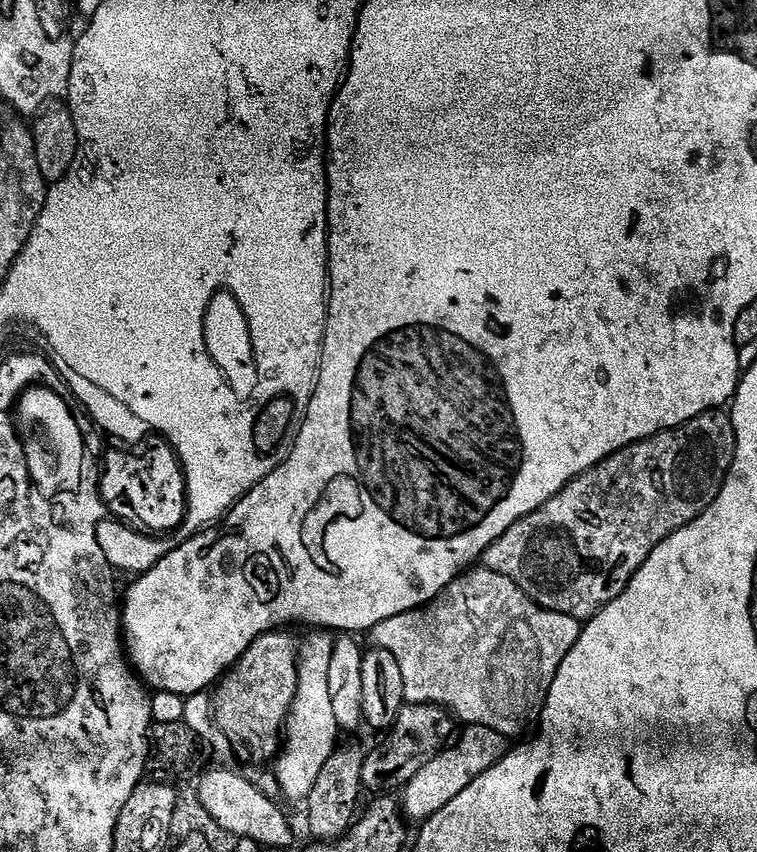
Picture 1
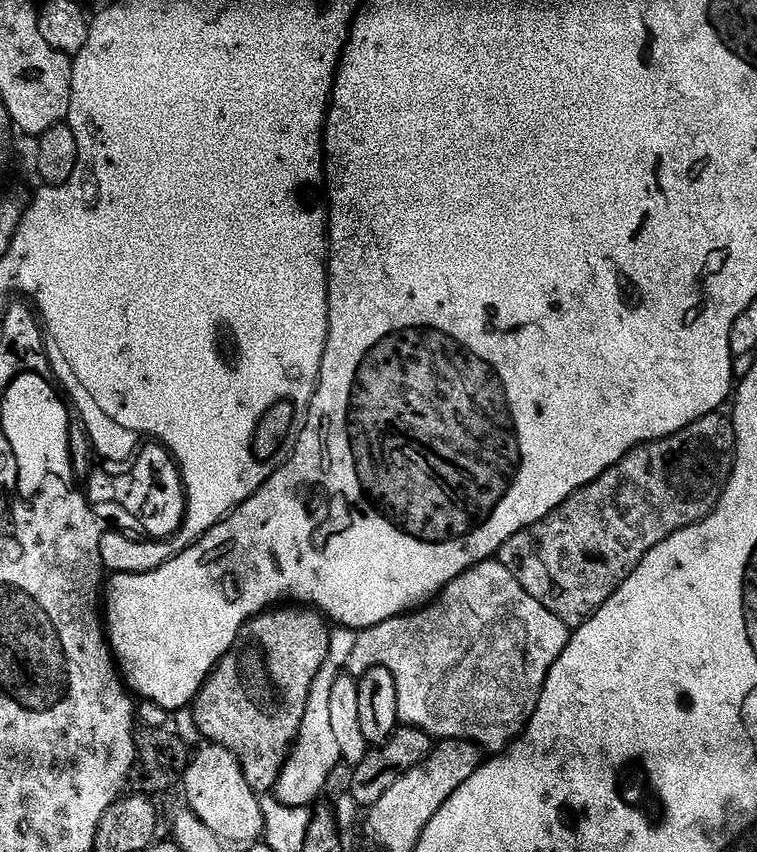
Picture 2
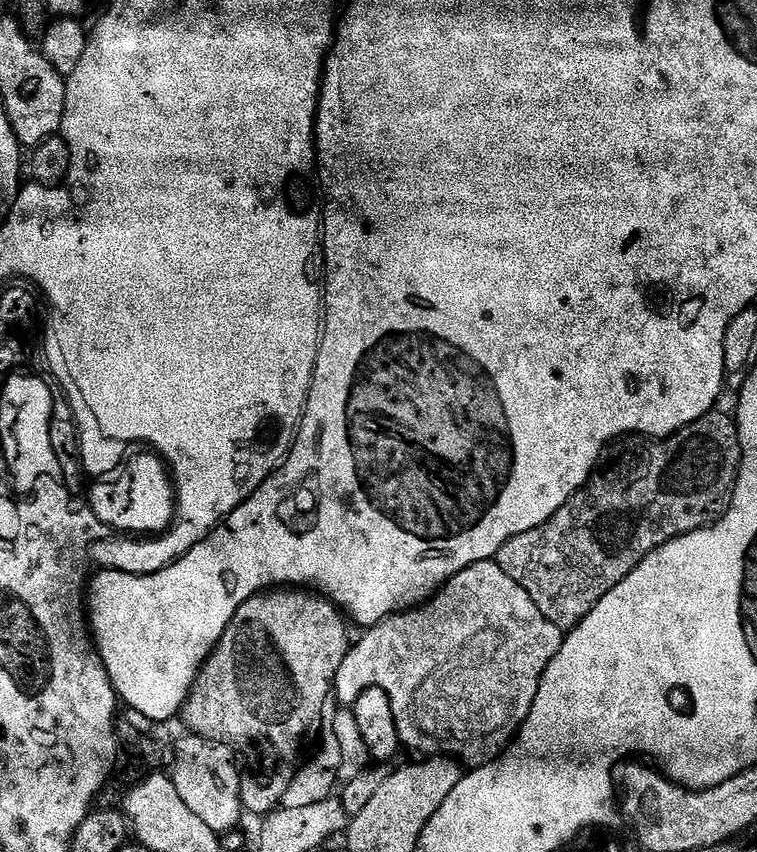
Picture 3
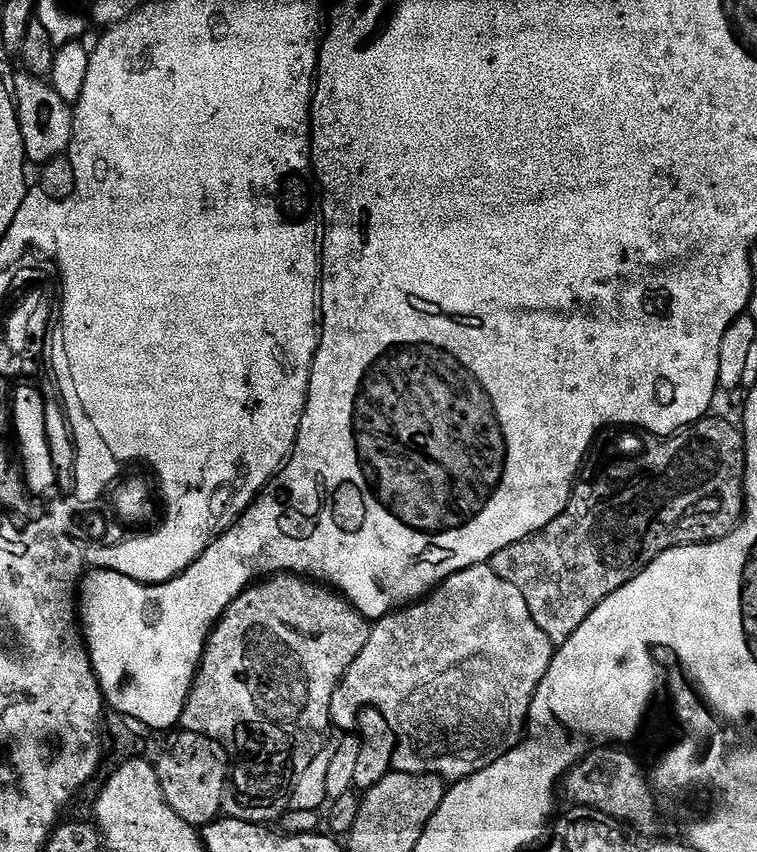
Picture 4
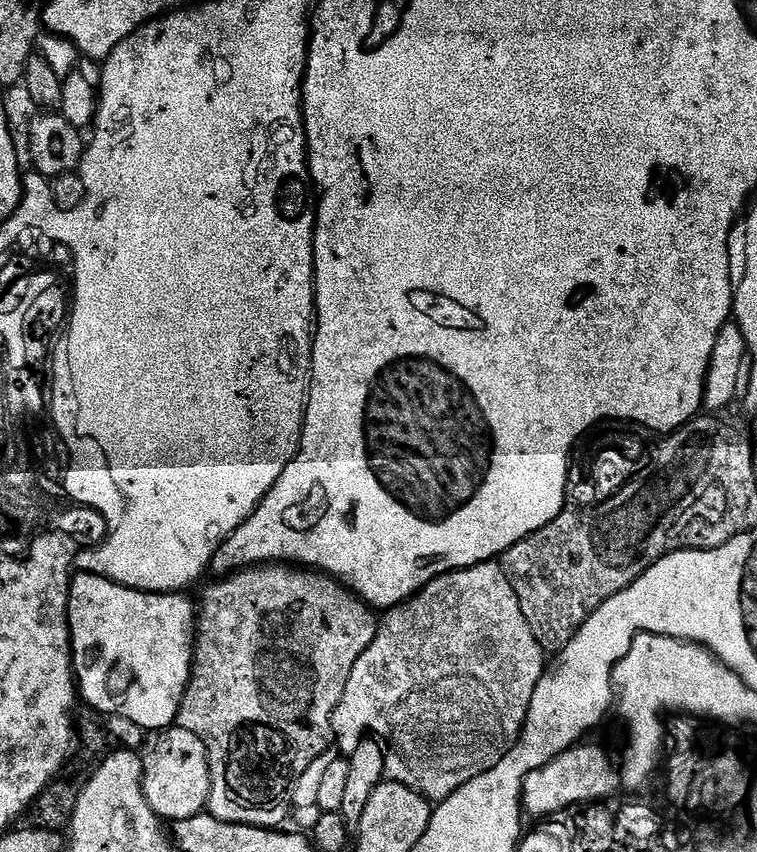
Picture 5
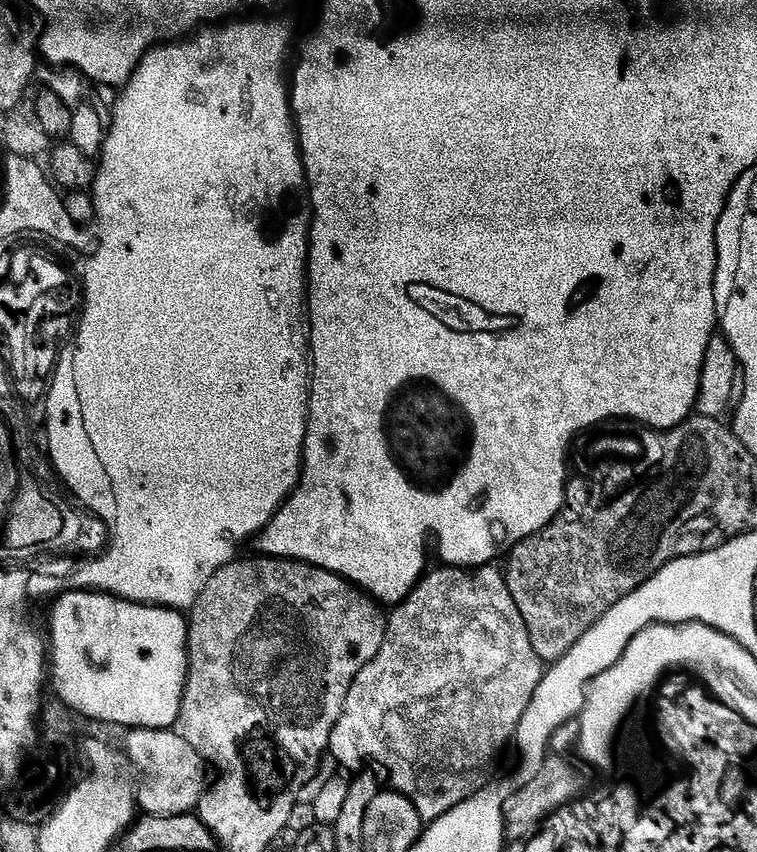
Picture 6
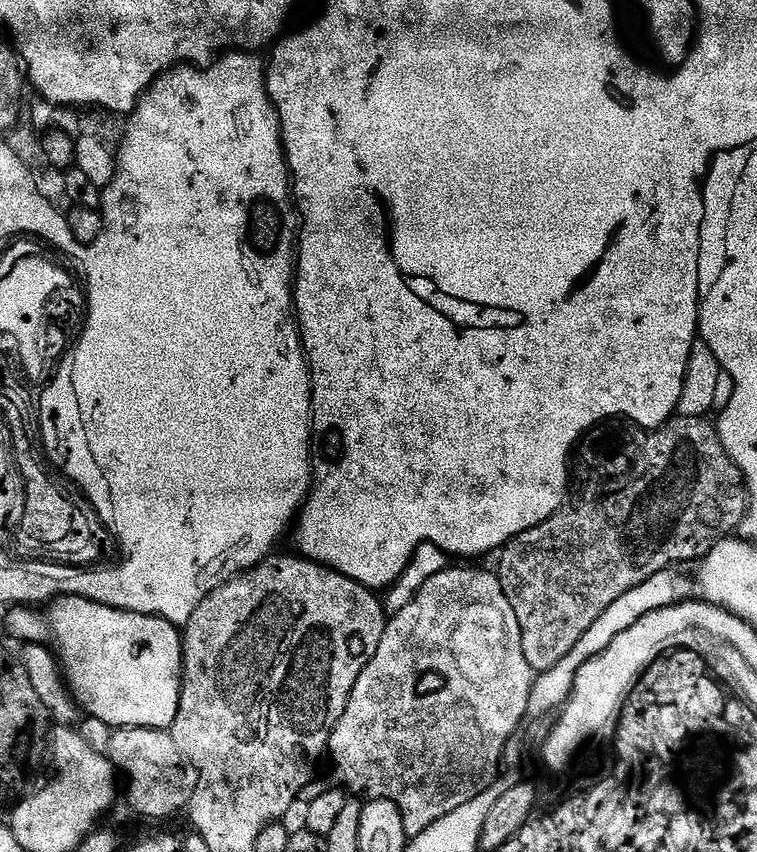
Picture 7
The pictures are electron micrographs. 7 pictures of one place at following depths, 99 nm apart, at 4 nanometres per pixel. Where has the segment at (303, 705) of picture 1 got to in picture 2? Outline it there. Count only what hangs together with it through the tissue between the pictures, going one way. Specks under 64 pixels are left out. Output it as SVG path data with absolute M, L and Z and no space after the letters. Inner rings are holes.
M336 626L331 629L330 650L326 654L326 662L322 662L322 670L318 670L318 678L314 678L314 686L310 690L306 714L302 718L294 751L284 763L274 789L274 796L286 806L307 808L315 805L315 800L323 794L332 771L338 766L341 767L338 742L334 739L334 725L330 722L330 693L334 691L334 682L338 682L338 678L348 667L350 654L354 654L357 635L355 628Z

